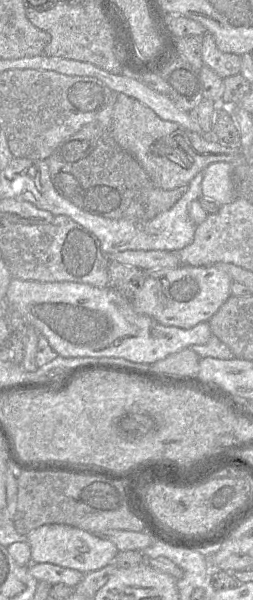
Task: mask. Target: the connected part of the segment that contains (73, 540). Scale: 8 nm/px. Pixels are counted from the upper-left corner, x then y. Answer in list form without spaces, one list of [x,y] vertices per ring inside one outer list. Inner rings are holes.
[[[44,524],[27,535],[32,563],[51,563],[88,573],[113,563],[118,549],[111,541],[66,524]]]

